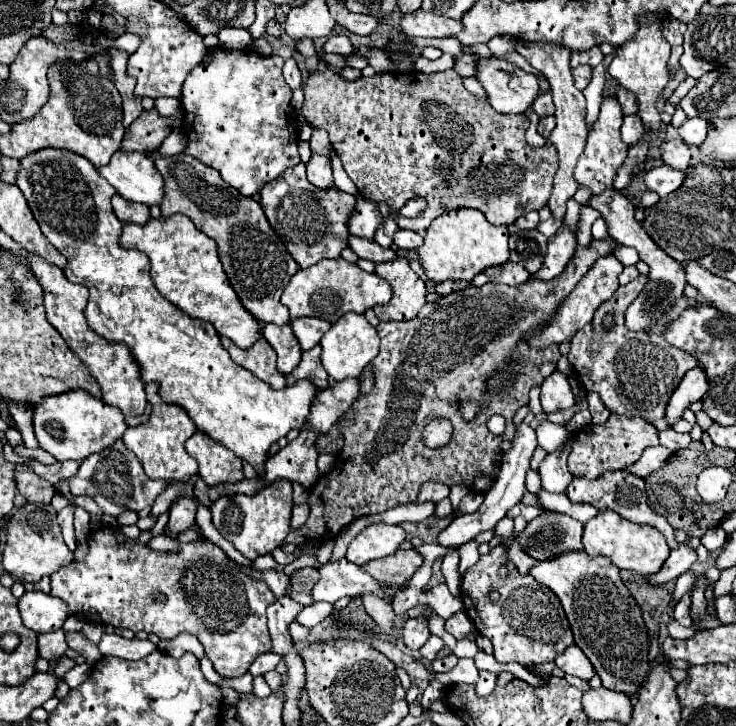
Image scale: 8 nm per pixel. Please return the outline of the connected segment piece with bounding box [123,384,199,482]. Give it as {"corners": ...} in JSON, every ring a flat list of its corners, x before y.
{"corners":[[147,384,145,392,147,392,149,404,153,406,151,418,145,424,133,426,123,434,125,446,139,458,139,462,145,468,145,474,151,480,163,478,163,480,169,480,169,482,173,482,173,480,187,482,187,480,195,478,197,470,199,470,199,464,193,456,189,456,185,452,185,446,183,446,185,440,197,432,195,424,189,420,189,416,185,414,183,408,177,408,173,404,163,402,163,398,157,392,157,384]]}

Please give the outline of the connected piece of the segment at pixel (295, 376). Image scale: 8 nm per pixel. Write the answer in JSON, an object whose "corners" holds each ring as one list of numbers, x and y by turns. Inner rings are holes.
{"corners":[[315,346,315,348,303,352,303,358,301,358,301,364,297,366,297,370,293,370,293,372,287,376,289,384,295,384,297,380,307,378,307,380,311,380,317,388,325,390,325,388,329,386,329,382,327,382,327,372,323,370,319,356,321,356,321,346]]}

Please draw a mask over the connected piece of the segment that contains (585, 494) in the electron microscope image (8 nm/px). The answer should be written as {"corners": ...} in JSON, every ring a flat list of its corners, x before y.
{"corners":[[619,470,619,472,605,472,605,476,599,476,597,480,585,480,585,478,575,478,573,484,569,484,569,492,567,492,571,502,589,502,591,506,597,506,599,510,613,510,617,514,621,514,623,518,631,520,631,522,639,522,639,524,649,524,657,530,661,530,667,538,669,548,677,548,679,542,675,540,675,530,671,528,671,524,665,520,665,516,657,516,649,504,647,504,647,492,645,492,645,480]]}

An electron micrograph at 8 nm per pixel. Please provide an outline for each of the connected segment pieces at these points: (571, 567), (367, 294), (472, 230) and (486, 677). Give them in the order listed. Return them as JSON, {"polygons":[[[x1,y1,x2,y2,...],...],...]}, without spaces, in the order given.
{"polygons":[[[571,550,541,560,531,568,531,576,559,596,575,644,593,662,603,686,629,696,635,694,643,686,649,670,649,636,637,602,621,582,619,568,609,558,591,560,583,550]],[[325,258,317,262,315,266,307,270,299,270,293,274,291,282,287,284,281,304,285,304,291,312,291,320,303,318,303,316,315,316,323,318,327,322,337,322,339,316,347,312,357,312,363,314,365,310,373,306,383,306,391,300,391,288,389,284,379,278,377,274,369,274,361,270,357,264,349,264,343,258]],[[457,208,445,212,441,218,435,218,425,234,425,244,417,248,419,262,427,278,435,280,437,284,453,278,453,280,467,280,471,282,477,272,485,268,505,264,509,260,509,246,507,246,509,230,507,226,491,224,481,210,473,208]],[[481,672,481,678,479,678,477,686,475,686,477,694,479,696,489,696,495,690,495,680,497,680,497,674,493,674,493,672]]]}

